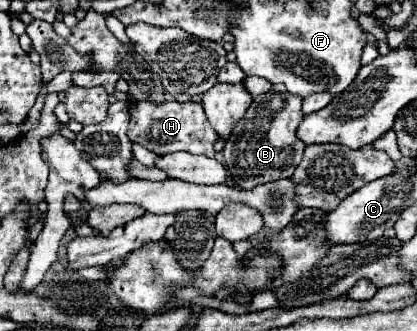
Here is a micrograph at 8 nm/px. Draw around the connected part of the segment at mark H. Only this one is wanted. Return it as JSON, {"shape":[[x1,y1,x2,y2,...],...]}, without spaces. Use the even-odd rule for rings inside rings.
{"shape":[[132,102,130,104,130,124,128,124,128,138,134,144,142,144,144,148,164,156,172,152,192,152,192,154,206,154,216,156,214,144,220,140,214,128,208,124,202,104,196,102,166,102,162,106,148,104,148,102]]}

